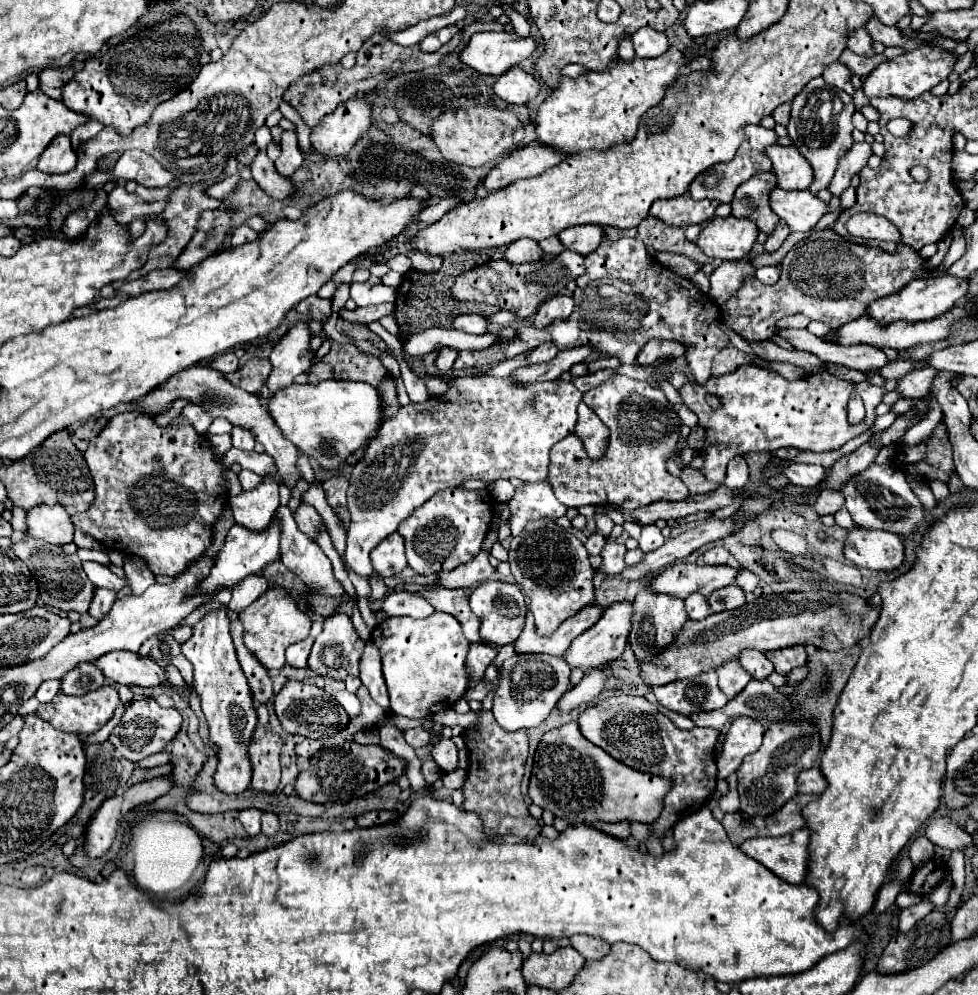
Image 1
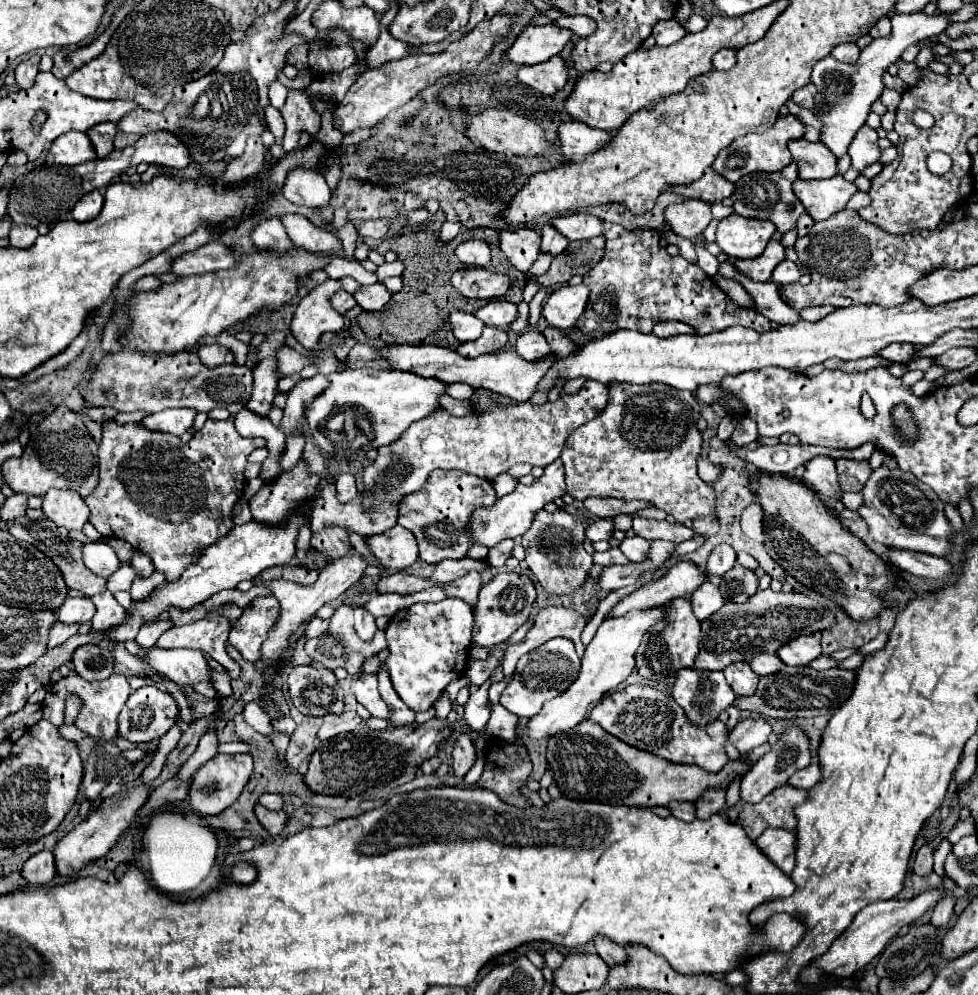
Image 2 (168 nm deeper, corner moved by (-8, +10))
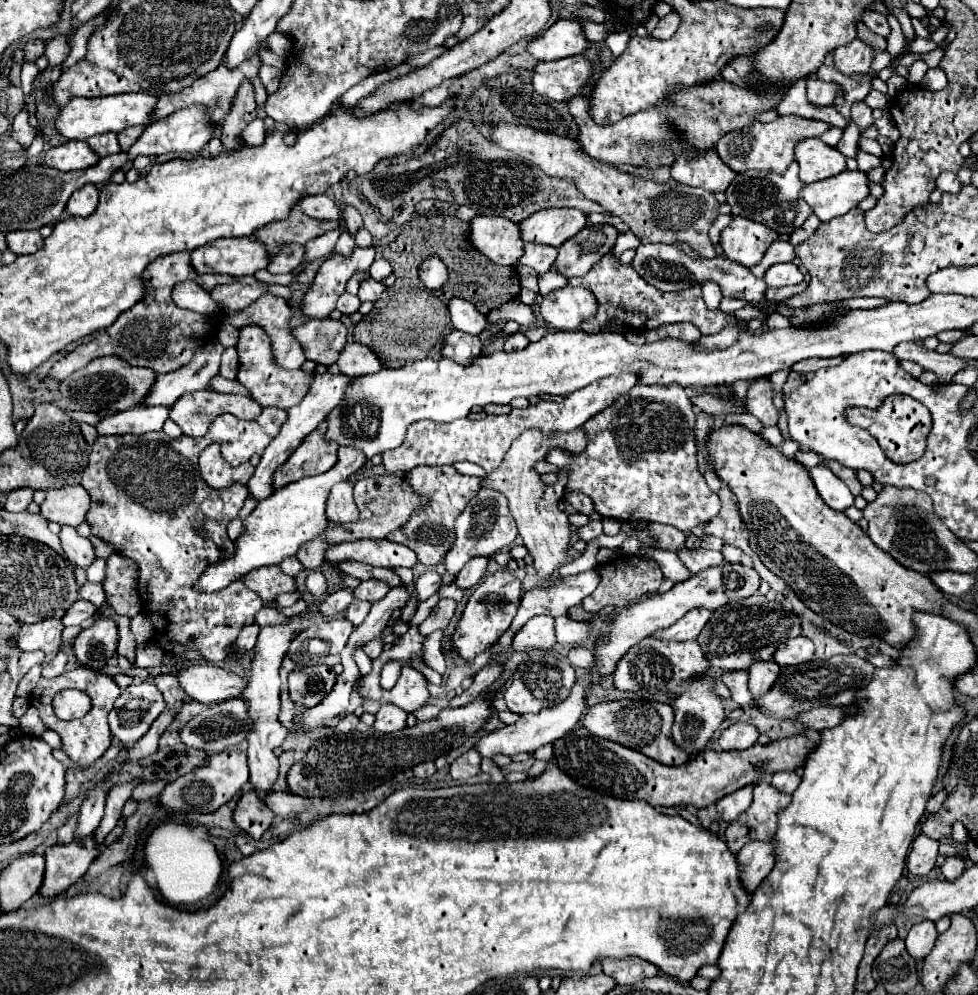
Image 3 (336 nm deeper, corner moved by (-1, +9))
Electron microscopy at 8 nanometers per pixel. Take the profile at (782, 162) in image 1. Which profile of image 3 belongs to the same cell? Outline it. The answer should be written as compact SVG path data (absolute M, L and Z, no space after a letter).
M810 138L798 144L796 162L800 164L800 180L804 184L812 184L846 170L846 156L824 144L820 138Z

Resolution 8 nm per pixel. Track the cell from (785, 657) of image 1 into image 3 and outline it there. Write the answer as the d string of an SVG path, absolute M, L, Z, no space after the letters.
M804 636L788 640L786 644L782 644L774 652L774 660L776 660L776 664L780 668L796 666L796 664L802 664L802 662L810 662L812 656L814 656L814 644L812 644L812 640L808 640Z

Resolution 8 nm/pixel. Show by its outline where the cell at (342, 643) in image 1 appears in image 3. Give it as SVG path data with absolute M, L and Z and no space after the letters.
M345 618L333 619L304 628L286 652L298 666L326 664L336 666L340 662L340 652L348 642L354 626Z

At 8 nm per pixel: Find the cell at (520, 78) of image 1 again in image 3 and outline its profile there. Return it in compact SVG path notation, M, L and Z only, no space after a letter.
M568 56L552 62L538 62L534 68L534 90L556 102L584 94L592 76L592 62L584 56Z

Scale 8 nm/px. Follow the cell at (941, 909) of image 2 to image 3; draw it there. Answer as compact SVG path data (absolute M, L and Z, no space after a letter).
M924 920L920 924L914 924L906 936L906 950L912 956L914 962L922 962L934 948L938 934L934 928L934 922Z

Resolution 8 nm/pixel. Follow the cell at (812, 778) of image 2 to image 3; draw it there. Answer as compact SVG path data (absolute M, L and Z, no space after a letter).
M776 772L772 776L772 786L780 792L786 792L786 794L792 794L800 784L800 778L796 772Z

